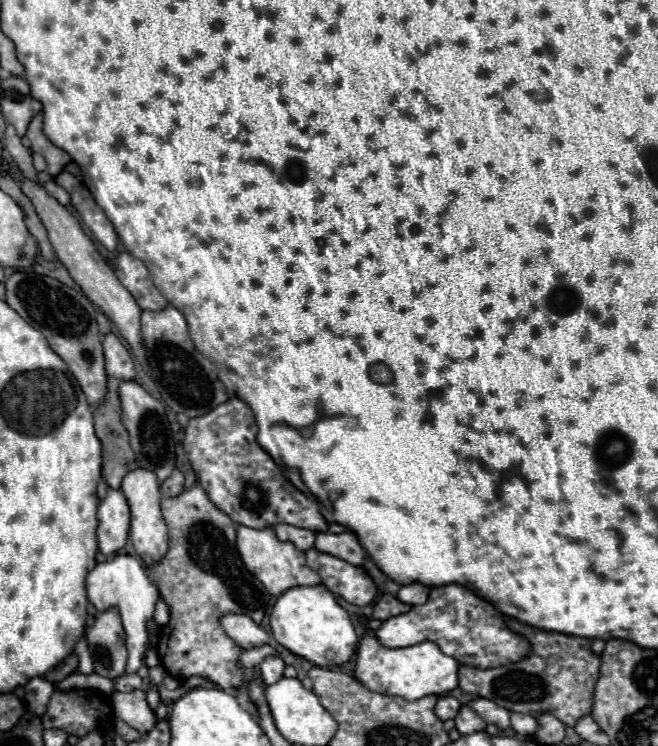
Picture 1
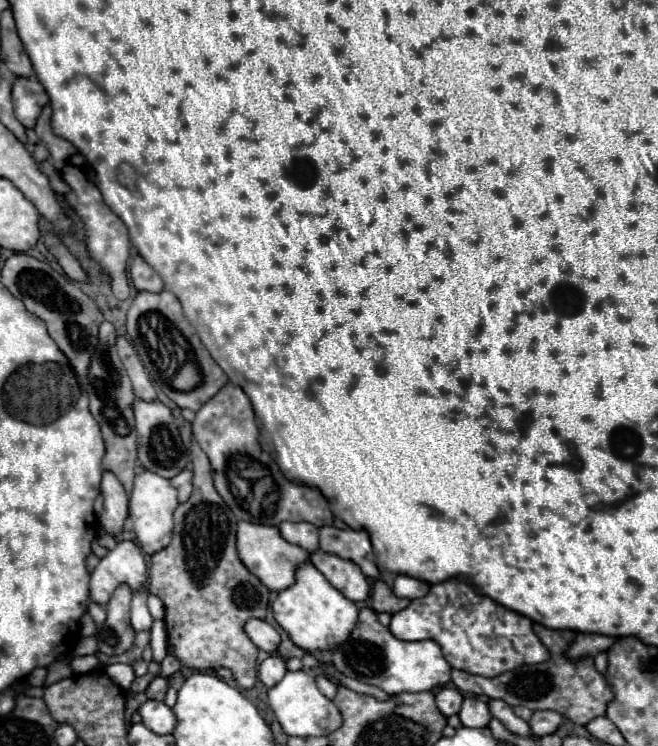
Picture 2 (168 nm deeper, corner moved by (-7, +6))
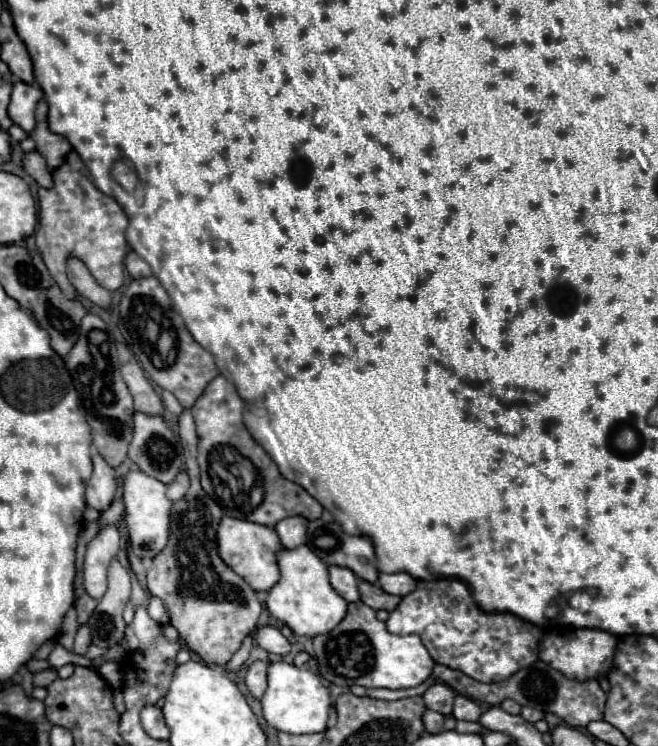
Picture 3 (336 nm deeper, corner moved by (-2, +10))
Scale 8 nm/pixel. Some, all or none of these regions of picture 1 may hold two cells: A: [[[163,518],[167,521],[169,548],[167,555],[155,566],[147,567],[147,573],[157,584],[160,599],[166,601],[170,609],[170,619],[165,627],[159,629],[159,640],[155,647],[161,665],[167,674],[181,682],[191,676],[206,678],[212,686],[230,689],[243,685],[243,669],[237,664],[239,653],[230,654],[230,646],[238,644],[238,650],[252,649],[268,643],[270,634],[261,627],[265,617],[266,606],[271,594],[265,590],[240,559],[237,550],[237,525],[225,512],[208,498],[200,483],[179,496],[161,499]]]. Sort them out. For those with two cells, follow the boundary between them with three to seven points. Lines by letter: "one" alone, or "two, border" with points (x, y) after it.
A: two, border (260, 625), (245, 613), (224, 613), (219, 618), (219, 626), (232, 644)

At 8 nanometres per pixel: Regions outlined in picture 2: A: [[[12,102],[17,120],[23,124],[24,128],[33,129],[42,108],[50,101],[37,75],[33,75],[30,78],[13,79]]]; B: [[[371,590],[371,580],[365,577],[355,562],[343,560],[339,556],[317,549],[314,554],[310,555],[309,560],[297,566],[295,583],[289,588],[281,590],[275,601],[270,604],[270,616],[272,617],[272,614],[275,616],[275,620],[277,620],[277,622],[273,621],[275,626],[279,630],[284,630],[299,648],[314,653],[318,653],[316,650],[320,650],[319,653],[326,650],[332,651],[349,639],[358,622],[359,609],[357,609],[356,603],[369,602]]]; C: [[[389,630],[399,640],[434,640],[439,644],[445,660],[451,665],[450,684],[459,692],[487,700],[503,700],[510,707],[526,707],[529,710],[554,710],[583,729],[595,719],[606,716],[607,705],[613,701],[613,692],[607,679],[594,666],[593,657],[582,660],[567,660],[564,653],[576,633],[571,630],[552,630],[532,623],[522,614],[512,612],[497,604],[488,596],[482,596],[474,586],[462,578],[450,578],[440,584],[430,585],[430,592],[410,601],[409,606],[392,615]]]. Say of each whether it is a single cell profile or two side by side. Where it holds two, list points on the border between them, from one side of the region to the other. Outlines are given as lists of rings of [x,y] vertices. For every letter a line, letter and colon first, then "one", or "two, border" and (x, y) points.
A: one
B: two, border (310, 559), (310, 562), (335, 587), (355, 603)
C: two, border (532, 623), (532, 630), (549, 652), (548, 659), (520, 665), (494, 676), (452, 669)

